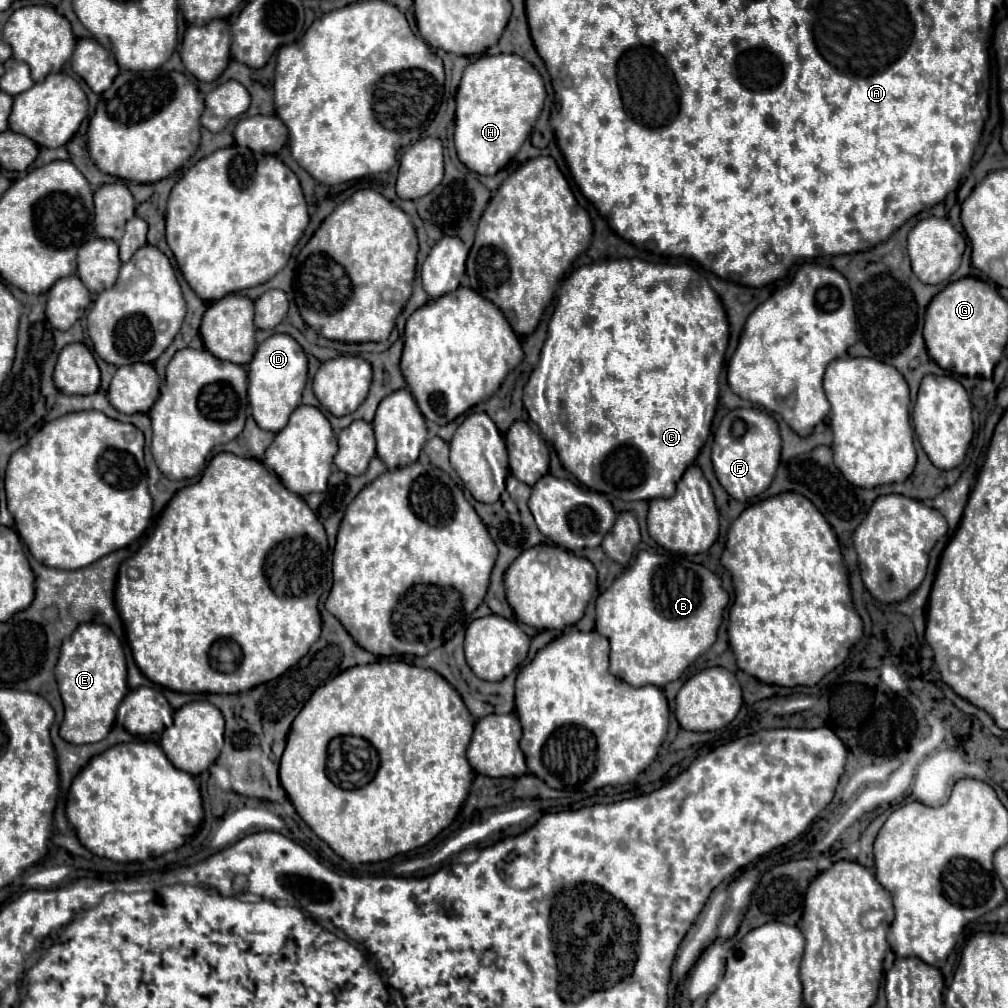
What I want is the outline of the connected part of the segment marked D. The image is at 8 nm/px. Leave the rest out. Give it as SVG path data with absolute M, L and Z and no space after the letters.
M276 333L270 335L264 343L260 343L248 369L248 401L256 425L260 429L278 433L288 423L290 413L300 405L306 379L308 379L306 353L290 335Z

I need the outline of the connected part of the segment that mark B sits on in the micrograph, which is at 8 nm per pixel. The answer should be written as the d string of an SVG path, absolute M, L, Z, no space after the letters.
M640 551L634 563L596 599L596 631L610 641L610 673L624 679L634 687L656 685L664 687L676 681L686 667L690 667L714 641L718 625L722 623L724 609L730 597L722 589L718 575L704 565L696 565L674 555L656 555Z

